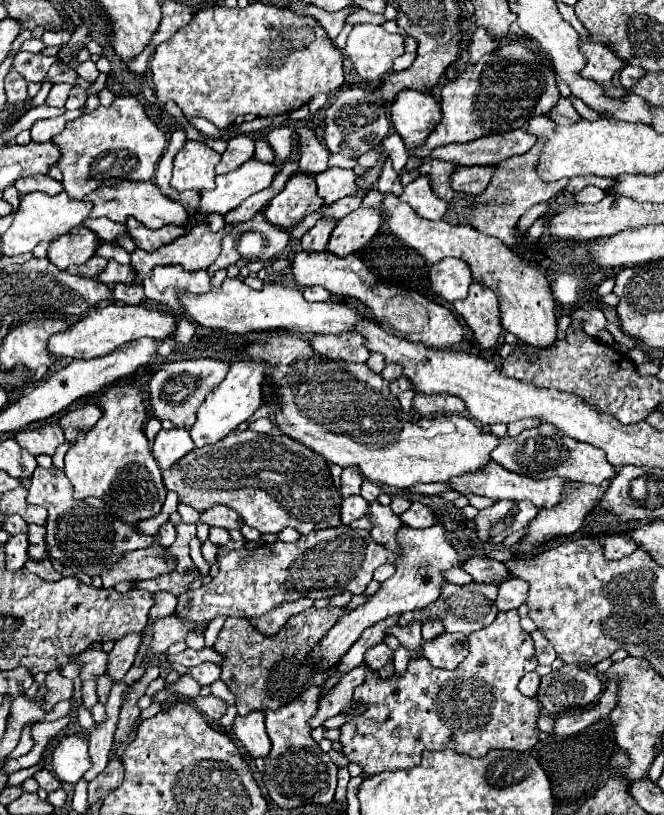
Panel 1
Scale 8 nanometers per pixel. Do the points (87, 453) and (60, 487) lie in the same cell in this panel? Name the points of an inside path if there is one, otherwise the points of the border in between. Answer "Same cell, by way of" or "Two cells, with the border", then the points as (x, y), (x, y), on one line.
Two cells, with the border (63, 470), (66, 473), (67, 479), (70, 479), (72, 486), (74, 486), (75, 499), (82, 501), (90, 496), (102, 499)

